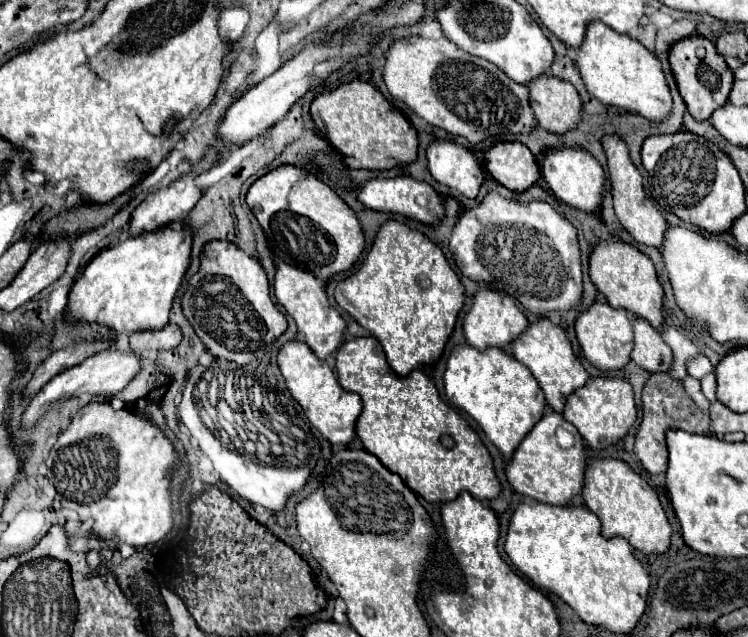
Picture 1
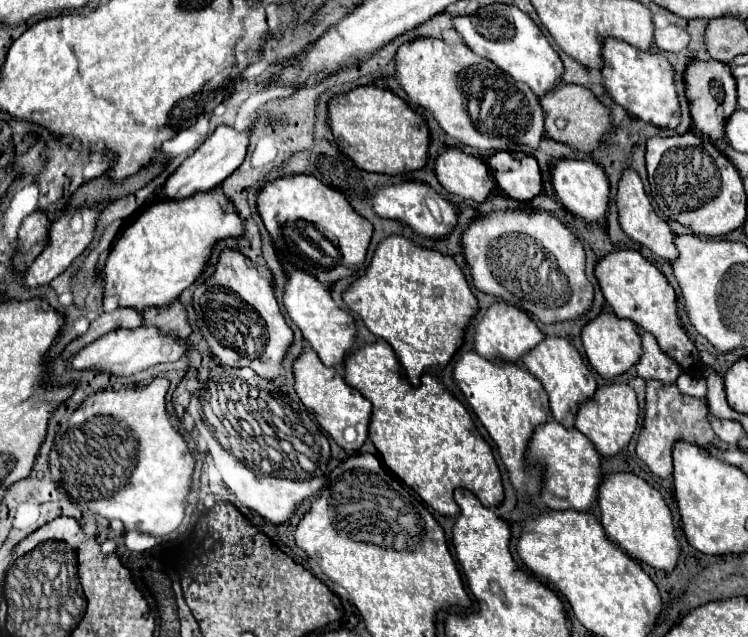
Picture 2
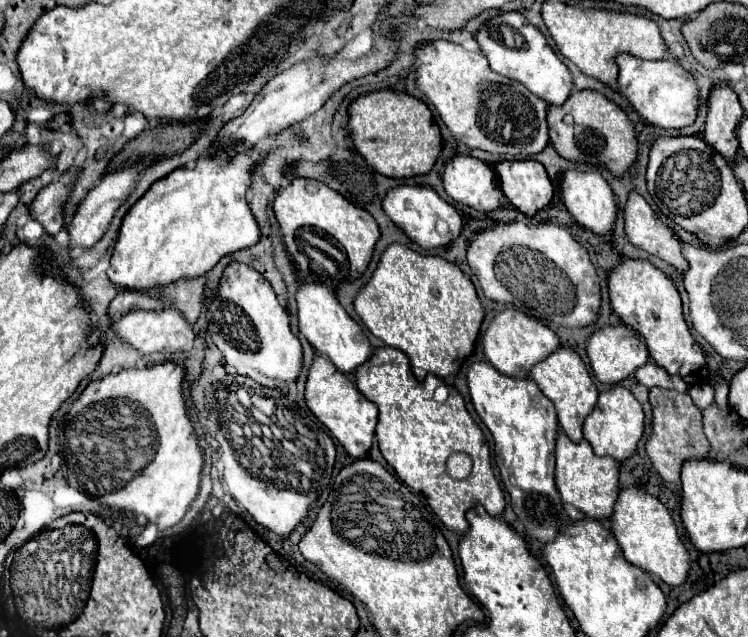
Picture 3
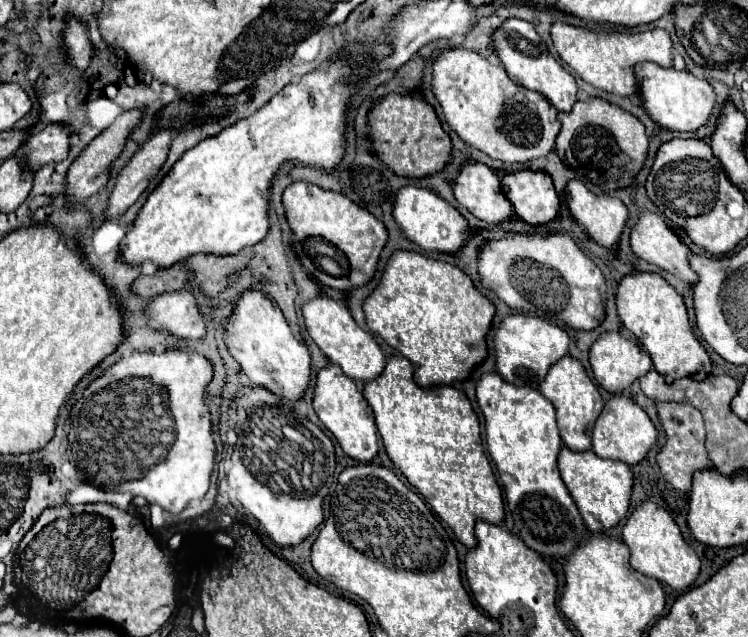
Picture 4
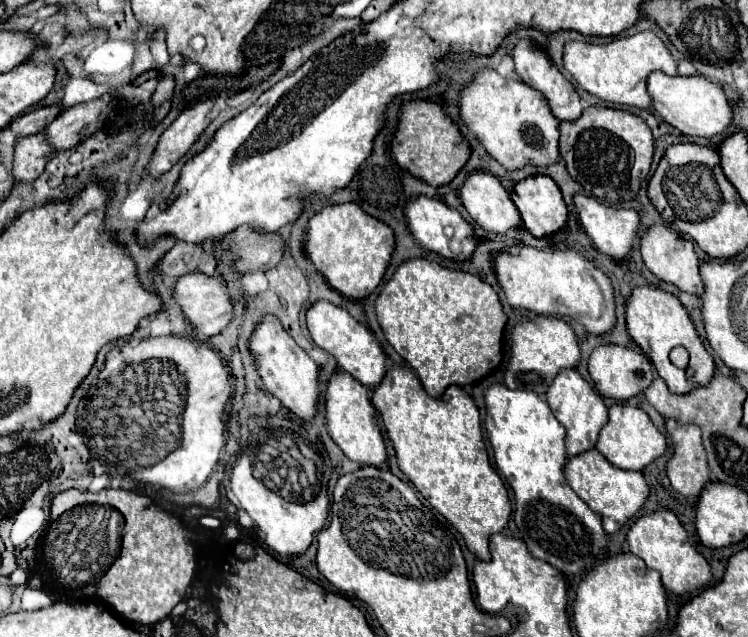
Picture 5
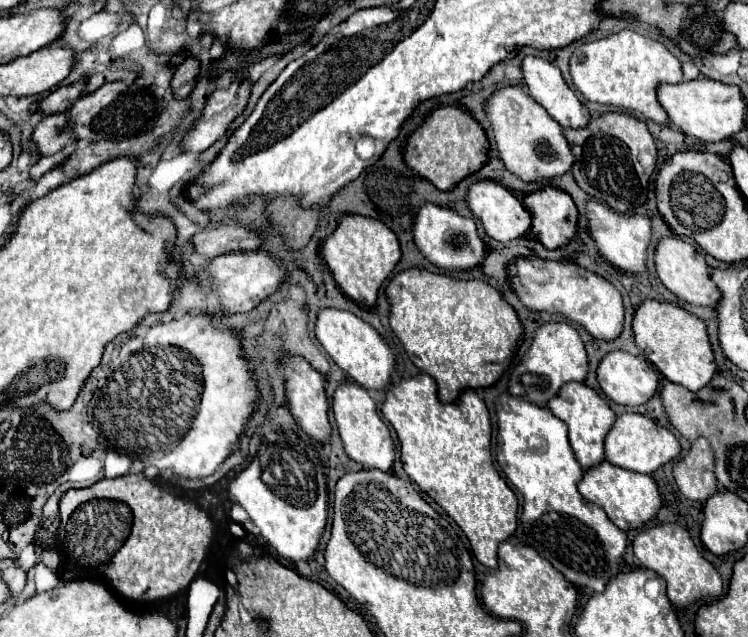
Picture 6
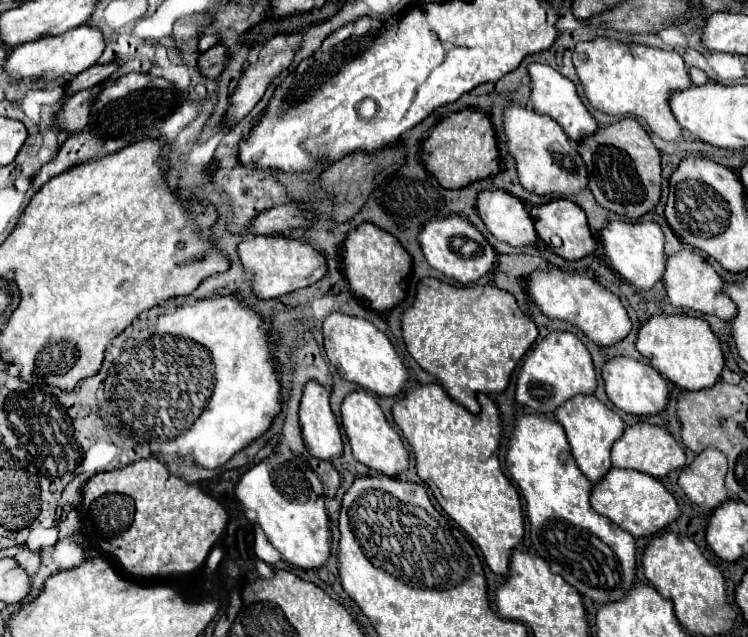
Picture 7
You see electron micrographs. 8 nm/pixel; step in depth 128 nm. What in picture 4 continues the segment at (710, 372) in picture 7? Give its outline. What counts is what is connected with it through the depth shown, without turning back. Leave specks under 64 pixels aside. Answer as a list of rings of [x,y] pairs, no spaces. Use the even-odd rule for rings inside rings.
[[[634,272],[624,276],[616,290],[616,308],[620,322],[648,350],[656,372],[664,374],[668,380],[704,380],[710,374],[712,364],[708,352],[696,340],[688,324],[688,312],[682,302],[682,296],[660,274]]]

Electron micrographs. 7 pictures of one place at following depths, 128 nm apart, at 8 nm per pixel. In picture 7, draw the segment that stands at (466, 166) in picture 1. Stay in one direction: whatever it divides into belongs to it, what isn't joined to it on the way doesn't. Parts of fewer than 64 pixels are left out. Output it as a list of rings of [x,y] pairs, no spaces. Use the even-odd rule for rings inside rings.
[[[482,190],[476,202],[488,232],[510,246],[528,246],[538,240],[534,220],[524,204],[504,190]]]

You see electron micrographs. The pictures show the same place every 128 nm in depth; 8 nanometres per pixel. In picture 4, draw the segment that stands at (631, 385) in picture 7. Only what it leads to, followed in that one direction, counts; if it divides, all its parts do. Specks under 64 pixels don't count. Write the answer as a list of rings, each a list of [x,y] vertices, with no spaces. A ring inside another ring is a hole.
[[[604,332],[590,348],[590,366],[600,386],[610,392],[622,392],[652,368],[652,360],[650,354],[636,340],[624,338],[620,332]]]

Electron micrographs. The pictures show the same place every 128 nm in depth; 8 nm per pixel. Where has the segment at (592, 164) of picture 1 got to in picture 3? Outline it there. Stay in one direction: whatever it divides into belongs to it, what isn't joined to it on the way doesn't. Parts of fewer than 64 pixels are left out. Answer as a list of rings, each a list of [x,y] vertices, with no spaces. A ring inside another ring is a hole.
[[[566,170],[562,174],[560,192],[564,206],[580,226],[596,234],[608,234],[612,230],[612,224],[616,220],[616,198],[608,182],[596,170]]]

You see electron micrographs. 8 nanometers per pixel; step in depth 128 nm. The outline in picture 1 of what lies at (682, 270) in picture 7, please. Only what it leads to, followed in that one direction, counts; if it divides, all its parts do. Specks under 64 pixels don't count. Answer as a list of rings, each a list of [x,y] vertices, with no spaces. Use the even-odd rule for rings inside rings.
[[[604,136],[602,148],[608,158],[608,170],[610,170],[610,182],[612,182],[612,198],[614,198],[614,210],[620,220],[620,224],[630,232],[630,236],[646,246],[660,248],[664,242],[664,232],[668,228],[664,216],[658,212],[658,208],[646,198],[644,186],[642,186],[642,174],[636,170],[636,166],[630,160],[628,146],[620,136]]]

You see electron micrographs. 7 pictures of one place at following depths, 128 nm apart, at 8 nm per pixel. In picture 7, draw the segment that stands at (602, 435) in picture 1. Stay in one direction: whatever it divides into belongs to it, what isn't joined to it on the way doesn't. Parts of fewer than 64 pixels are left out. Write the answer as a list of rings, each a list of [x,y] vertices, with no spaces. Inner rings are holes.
[[[648,422],[628,424],[624,434],[612,446],[612,466],[614,468],[630,468],[630,470],[646,472],[654,478],[662,478],[668,472],[682,468],[684,464],[686,464],[684,448],[674,440],[674,436],[668,430],[656,424],[648,424]]]

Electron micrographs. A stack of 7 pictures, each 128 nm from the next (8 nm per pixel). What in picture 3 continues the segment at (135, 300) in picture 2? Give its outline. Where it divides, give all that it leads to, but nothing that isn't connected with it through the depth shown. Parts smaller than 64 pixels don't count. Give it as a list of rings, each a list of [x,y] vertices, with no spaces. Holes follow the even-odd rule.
[[[258,148],[238,154],[236,158],[226,158],[222,152],[216,152],[212,156],[198,158],[194,170],[178,168],[152,184],[152,188],[130,208],[122,220],[108,268],[110,282],[122,290],[144,292],[156,286],[174,284],[182,278],[200,278],[210,272],[222,256],[256,244],[260,240],[260,228],[248,208],[246,192],[250,188],[250,168],[260,158],[262,154]]]

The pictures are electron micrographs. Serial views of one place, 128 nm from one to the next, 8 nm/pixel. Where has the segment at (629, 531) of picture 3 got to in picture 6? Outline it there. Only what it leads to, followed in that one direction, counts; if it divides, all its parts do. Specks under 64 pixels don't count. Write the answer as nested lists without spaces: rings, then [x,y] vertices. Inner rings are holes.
[[[672,522],[646,528],[634,538],[632,548],[644,568],[654,570],[666,580],[666,592],[672,604],[688,606],[700,598],[710,598],[710,596],[716,598],[722,594],[722,580],[718,570],[700,556],[686,528]]]

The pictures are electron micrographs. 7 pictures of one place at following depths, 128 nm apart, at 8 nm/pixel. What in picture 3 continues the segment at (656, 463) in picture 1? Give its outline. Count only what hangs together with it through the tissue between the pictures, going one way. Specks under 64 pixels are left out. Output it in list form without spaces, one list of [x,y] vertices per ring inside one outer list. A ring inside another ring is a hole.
[[[652,388],[650,390],[652,404],[652,434],[646,442],[646,454],[656,468],[656,472],[666,482],[680,482],[682,462],[688,458],[706,458],[710,452],[710,442],[702,432],[702,412],[694,406],[688,392]]]

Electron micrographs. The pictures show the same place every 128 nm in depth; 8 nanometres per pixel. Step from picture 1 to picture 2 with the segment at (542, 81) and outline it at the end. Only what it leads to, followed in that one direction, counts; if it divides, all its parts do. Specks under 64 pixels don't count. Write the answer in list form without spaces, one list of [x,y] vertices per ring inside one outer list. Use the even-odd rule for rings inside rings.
[[[560,82],[554,90],[550,90],[548,94],[544,94],[540,98],[540,106],[544,110],[544,130],[546,130],[546,136],[552,138],[552,140],[558,140],[558,142],[566,142],[574,150],[580,150],[580,152],[594,150],[600,144],[602,136],[610,128],[610,112],[608,112],[608,108],[602,106],[592,96],[592,92],[588,92],[586,88],[582,88],[578,84],[564,84],[564,82]],[[558,118],[566,120],[564,128],[556,126]]]

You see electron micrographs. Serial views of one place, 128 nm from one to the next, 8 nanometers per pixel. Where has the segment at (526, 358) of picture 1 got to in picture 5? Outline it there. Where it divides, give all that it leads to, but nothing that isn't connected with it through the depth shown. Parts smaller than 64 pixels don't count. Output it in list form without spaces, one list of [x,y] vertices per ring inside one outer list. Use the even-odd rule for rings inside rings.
[[[564,368],[556,374],[550,388],[546,390],[546,402],[550,404],[556,420],[566,428],[566,450],[568,456],[582,454],[594,448],[600,428],[608,422],[608,408],[602,402],[602,396],[578,374],[576,368]]]

